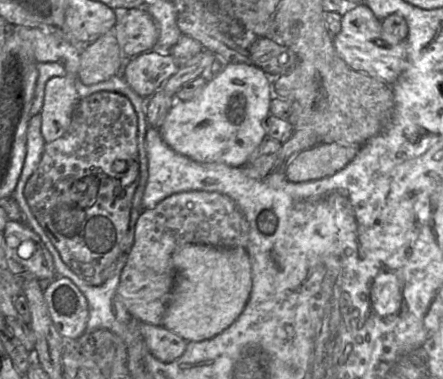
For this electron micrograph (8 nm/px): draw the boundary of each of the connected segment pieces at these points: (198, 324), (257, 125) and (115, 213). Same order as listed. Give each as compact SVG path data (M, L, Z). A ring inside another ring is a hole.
M186 244L173 254L175 282L163 326L187 342L203 341L226 330L243 312L252 289L246 248L217 248Z
M225 63L196 98L176 100L158 130L171 149L196 162L242 167L267 138L271 101L272 79L262 69Z
M101 91L79 99L69 128L60 138L45 145L39 166L24 190L33 214L61 259L91 285L101 285L111 276L122 252L132 201L139 182L137 134L137 114L127 97L116 92ZM88 176L99 181L99 189L93 205L81 208L71 197L71 186L75 181Z

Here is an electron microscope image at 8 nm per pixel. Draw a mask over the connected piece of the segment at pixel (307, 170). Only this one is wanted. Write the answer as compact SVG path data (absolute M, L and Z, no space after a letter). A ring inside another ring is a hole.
M339 143L318 144L296 154L286 164L284 176L293 183L327 178L343 169L357 151Z

